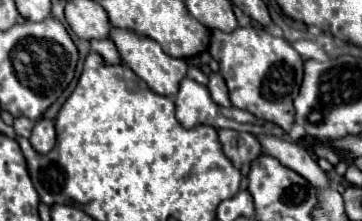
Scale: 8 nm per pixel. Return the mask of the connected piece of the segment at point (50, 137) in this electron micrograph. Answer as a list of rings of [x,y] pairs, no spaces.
[[[40,119],[30,135],[30,145],[36,153],[46,155],[56,143],[56,131],[54,131],[54,121],[50,119]]]

